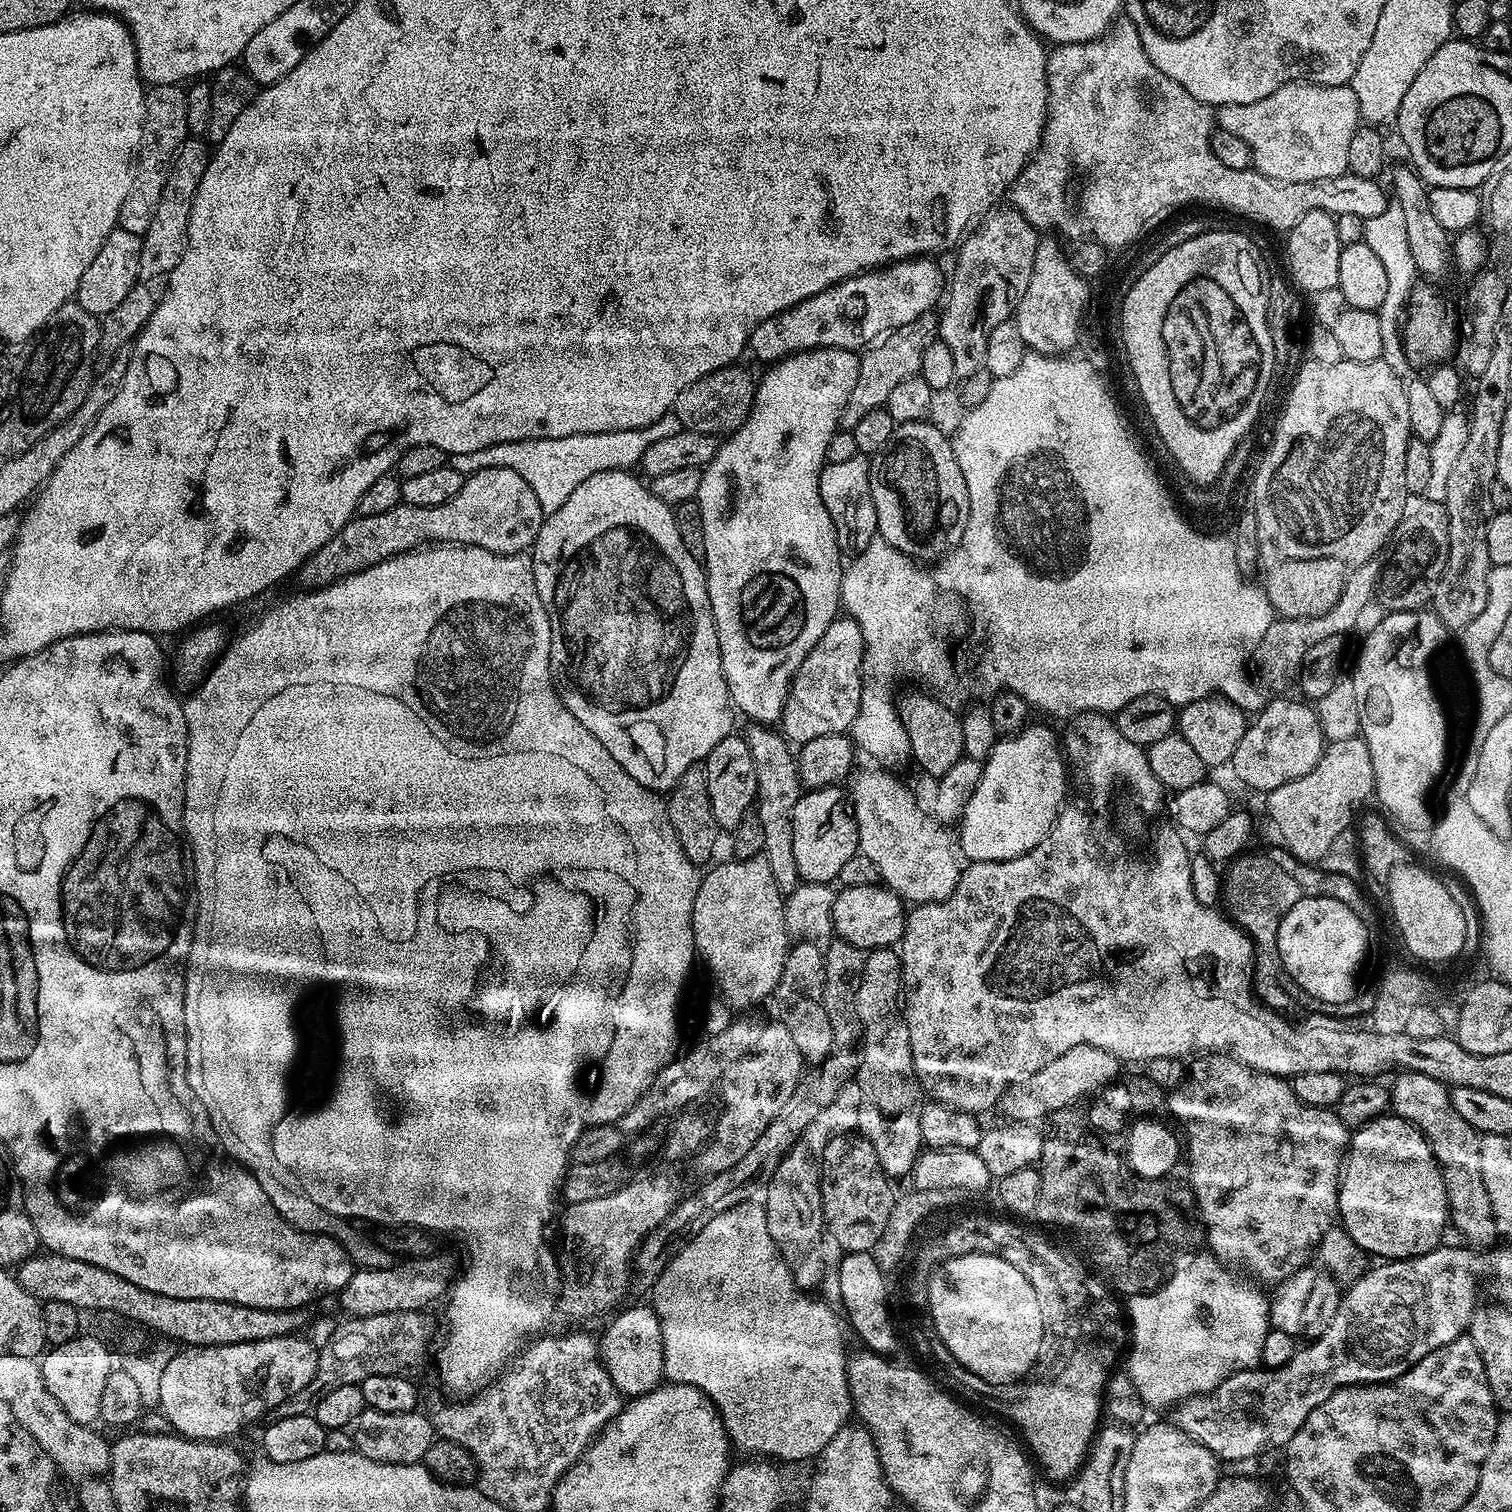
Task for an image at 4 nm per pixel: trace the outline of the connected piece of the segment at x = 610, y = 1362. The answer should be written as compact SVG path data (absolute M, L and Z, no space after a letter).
M648 1306L628 1308L625 1312L619 1312L611 1317L613 1320L609 1322L604 1337L602 1335L599 1337L600 1360L621 1397L644 1396L647 1392L655 1390L664 1375L664 1347L660 1319Z

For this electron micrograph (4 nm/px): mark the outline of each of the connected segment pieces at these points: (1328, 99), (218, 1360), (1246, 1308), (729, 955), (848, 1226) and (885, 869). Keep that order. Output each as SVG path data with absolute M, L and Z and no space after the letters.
M1293 82L1283 84L1278 90L1274 90L1272 94L1266 94L1258 102L1219 105L1218 124L1219 127L1230 130L1230 134L1238 134L1238 138L1242 138L1250 146L1250 150L1252 151L1252 168L1255 171L1261 172L1266 178L1274 178L1278 182L1314 182L1314 178L1334 178L1335 176L1343 176L1348 172L1350 138L1354 138L1354 130L1361 127L1362 117L1360 115L1360 107L1358 106L1358 98L1354 94L1352 87L1348 84L1326 86L1325 84L1314 84L1311 82Z
M303 1335L270 1338L262 1342L238 1342L234 1346L185 1347L180 1353L169 1355L166 1370L160 1379L159 1411L164 1411L168 1419L167 1427L173 1433L186 1436L190 1440L211 1440L224 1442L228 1436L236 1436L247 1424L267 1417L286 1398L298 1394L302 1386L300 1368L315 1370L318 1366L318 1348L314 1343L303 1340Z
M1223 1260L1186 1261L1179 1275L1159 1296L1137 1299L1132 1304L1132 1316L1136 1319L1136 1345L1130 1350L1129 1356L1132 1357L1126 1371L1149 1409L1171 1409L1181 1400L1213 1392L1234 1374L1261 1367L1262 1345L1270 1327L1269 1297L1263 1296L1251 1279L1235 1274L1240 1275Z
M763 855L731 863L718 865L709 876L708 873L701 875L698 894L694 898L692 933L699 959L702 964L704 960L717 990L724 996L733 992L737 1002L748 1008L744 1010L752 1010L755 1004L762 1003L767 996L769 999L775 993L782 966L786 962L790 937L784 921L785 897L781 896L774 882L774 873L770 870L770 862L766 862Z
M841 1134L831 1136L819 1149L818 1171L820 1174L820 1215L824 1217L824 1227L827 1235L841 1249L841 1253L872 1252L876 1243L882 1239L888 1229L888 1220L892 1216L894 1201L890 1178L885 1175L874 1148L866 1137L859 1134Z
M857 771L851 777L853 780L852 792L850 788L850 807L858 826L858 842L860 843L858 852L870 858L879 879L909 905L933 904L944 900L956 889L962 871L953 837L952 840L948 837L949 829L941 824L925 805L924 809L916 801L915 794L898 777L891 776L888 773L891 771L880 771L884 772L858 773Z

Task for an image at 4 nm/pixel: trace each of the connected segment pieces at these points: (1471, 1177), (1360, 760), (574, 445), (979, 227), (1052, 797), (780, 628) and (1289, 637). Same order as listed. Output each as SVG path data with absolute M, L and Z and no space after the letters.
M1417 1072L1395 1073L1396 1081L1390 1084L1390 1108L1395 1115L1409 1120L1414 1127L1423 1134L1430 1150L1434 1154L1437 1166L1446 1186L1446 1198L1448 1199L1448 1214L1451 1227L1457 1228L1464 1235L1463 1243L1476 1250L1488 1250L1497 1243L1498 1233L1496 1231L1496 1219L1494 1210L1490 1206L1490 1198L1486 1194L1486 1186L1482 1182L1482 1154L1480 1153L1481 1133L1476 1132L1470 1126L1470 1122L1464 1121L1454 1110L1452 1095L1448 1085L1430 1078L1426 1074Z
M1363 735L1334 740L1325 747L1318 766L1310 774L1302 774L1302 778L1294 778L1294 782L1267 793L1268 816L1280 831L1287 853L1302 863L1315 865L1334 838L1353 827L1356 811L1373 799L1375 787L1374 762Z
M670 411L662 418L658 418L658 422L654 422L650 426L639 428L638 430L578 434L577 436L546 438L545 440L502 442L501 444L490 446L486 450L474 450L470 454L453 456L450 460L450 467L465 474L471 474L483 468L509 468L510 470L514 470L518 474L522 474L522 478L526 478L526 482L530 482L530 490L534 490L534 495L538 498L542 510L547 514L549 512L557 512L562 506L562 502L566 502L566 498L570 498L570 494L574 494L574 490L578 490L578 486L582 486L582 482L586 482L586 478L590 478L599 472L628 470L633 466L639 465L642 454L646 454L646 446L658 442L658 438L670 438L670 434L679 431L681 431L680 419L676 417L675 411Z
M1011 206L1000 207L993 207L960 241L955 253L956 265L952 268L952 276L950 272L950 283L946 288L948 305L945 306L944 313L941 311L938 316L938 339L950 346L954 370L960 378L974 374L984 367L986 346L990 342L994 326L1015 313L1022 294L1026 294L1026 285L1030 283L1030 274L1034 270L1038 230L1018 209Z
M1032 722L1011 738L997 739L987 760L983 761L978 786L974 786L974 794L970 794L964 813L958 821L958 848L963 859L968 862L994 862L1018 858L1034 850L1034 846L1038 846L1038 842L1042 842L1042 838L1050 834L1050 830L1056 825L1057 816L1062 811L1062 805L1065 803L1064 791L1068 788L1067 771L1069 772L1069 769L1062 751L1061 737L1058 732L1056 736L1055 730L1044 724Z
M812 348L808 352L794 352L785 360L777 360L771 365L772 368L763 377L759 377L756 386L756 402L752 405L752 412L746 418L744 425L738 431L731 433L721 443L720 448L714 454L714 458L703 468L701 474L701 485L698 486L698 492L695 500L700 503L702 510L702 530L706 534L706 550L702 557L703 567L706 569L708 577L708 593L710 594L710 606L712 607L712 617L716 623L716 633L718 634L718 646L720 647L720 657L722 658L722 670L726 678L726 686L728 693L732 695L733 705L737 709L740 708L749 716L749 721L765 726L772 726L779 721L780 715L784 712L784 703L788 697L788 687L792 685L792 677L796 675L798 666L802 666L802 662L806 658L806 654L818 642L818 638L822 638L822 634L826 634L826 626L830 626L830 622L837 619L838 613L841 611L842 605L840 602L840 578L842 575L842 563L840 564L840 556L842 557L842 549L840 543L836 540L836 531L834 530L834 522L830 522L830 514L826 514L826 506L822 506L822 494L820 493L820 471L824 469L826 454L826 446L830 446L830 438L840 428L840 415L846 406L846 398L850 398L850 390L854 390L854 382L858 382L858 374L860 373L860 357L851 348Z
M1379 559L1366 562L1366 566L1358 566L1354 574L1346 582L1338 602L1326 610L1326 614L1321 616L1311 616L1301 620L1285 620L1276 618L1263 638L1261 638L1258 649L1258 659L1260 658L1260 676L1273 688L1273 693L1284 694L1288 687L1295 685L1300 679L1300 667L1306 658L1306 650L1314 646L1317 642L1322 642L1322 638L1331 636L1344 636L1360 620L1360 615L1368 608L1368 603L1373 603L1376 595L1376 585L1380 578Z

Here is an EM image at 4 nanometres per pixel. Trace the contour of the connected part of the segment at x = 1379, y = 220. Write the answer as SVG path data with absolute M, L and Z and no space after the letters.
M1394 202L1389 203L1382 210L1382 214L1365 220L1363 243L1368 244L1370 250L1374 250L1374 254L1378 254L1378 258L1382 258L1382 267L1386 269L1386 298L1382 298L1382 306L1375 311L1382 329L1380 359L1386 362L1386 366L1390 366L1390 370L1394 370L1394 374L1404 376L1407 373L1406 370L1409 371L1410 365L1404 349L1402 325L1406 319L1406 309L1412 290L1418 282L1418 273L1414 254L1410 254L1410 242L1406 239L1402 206L1398 206Z

